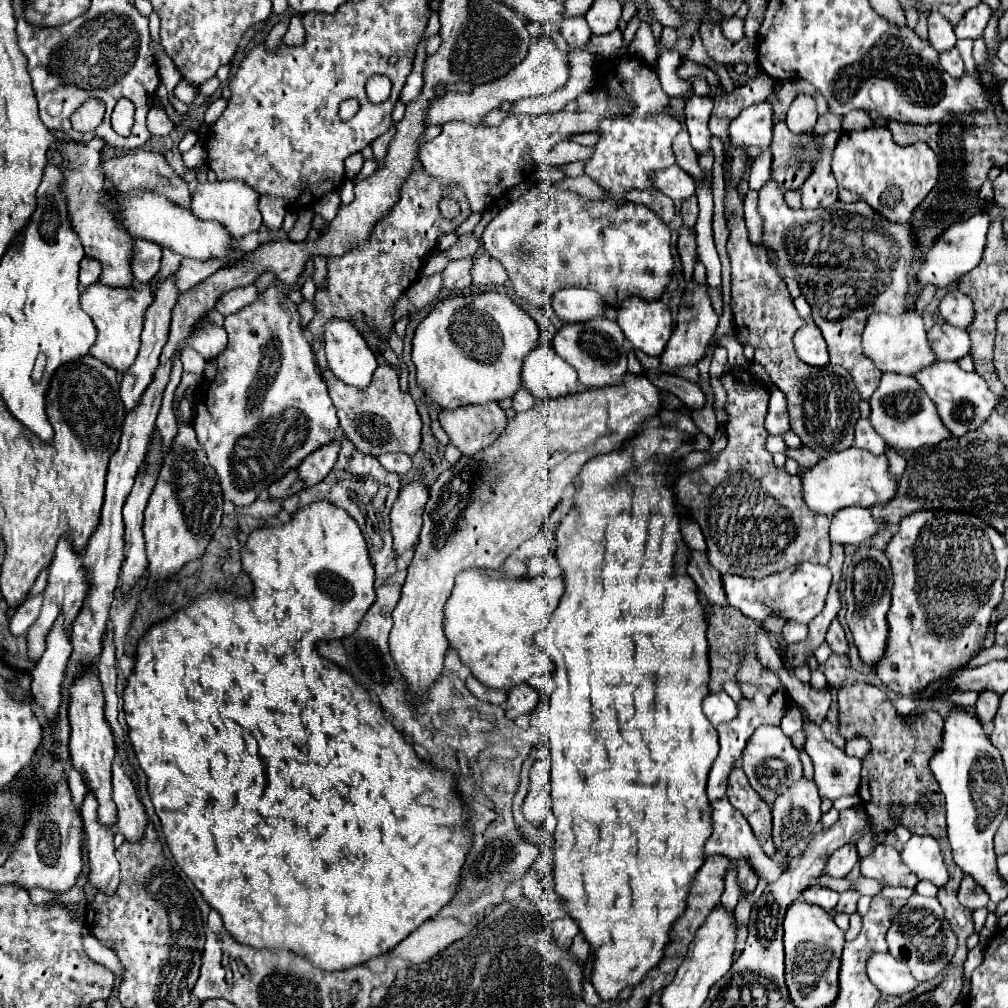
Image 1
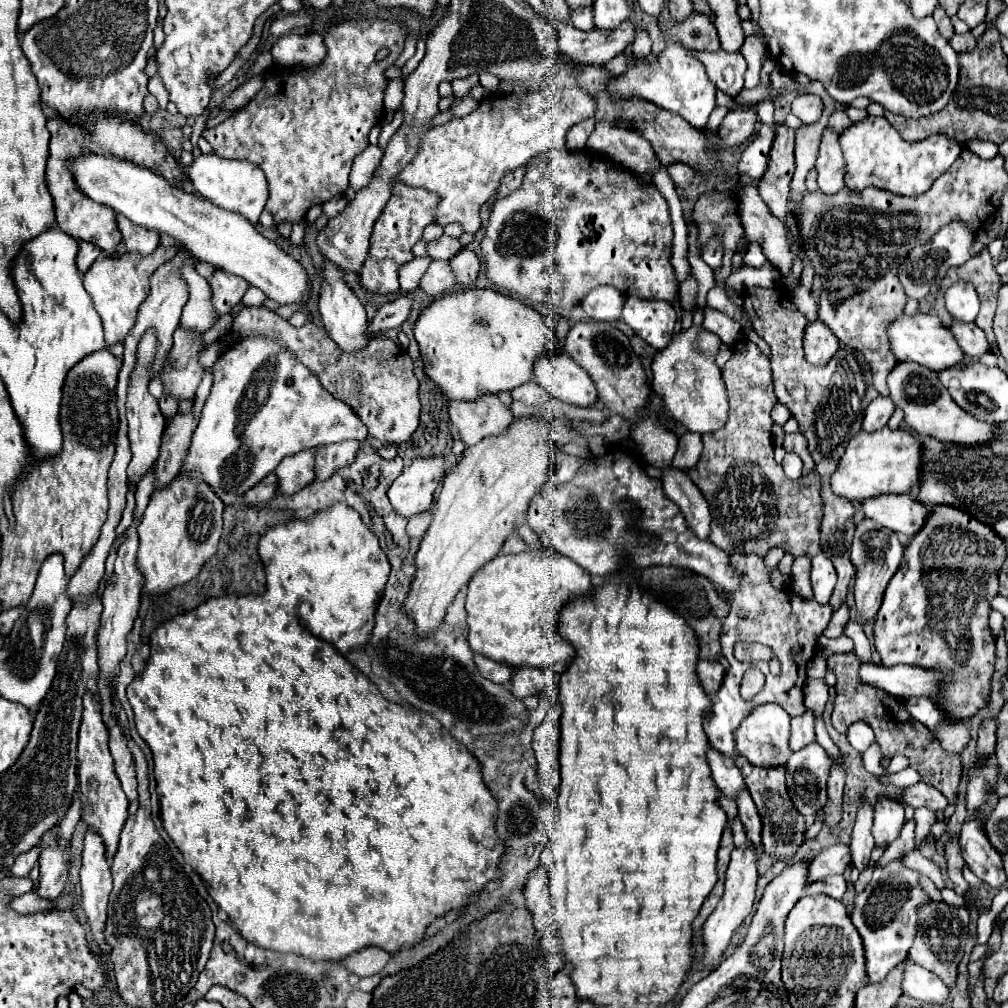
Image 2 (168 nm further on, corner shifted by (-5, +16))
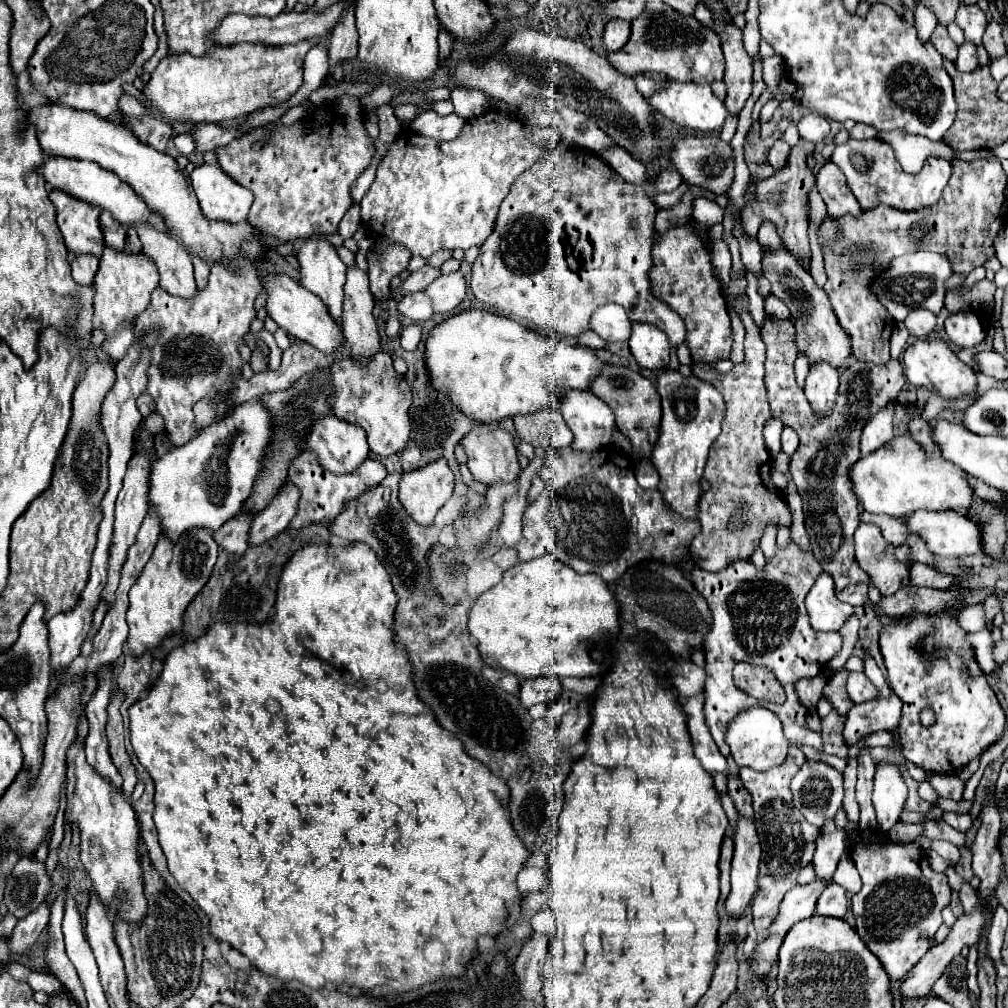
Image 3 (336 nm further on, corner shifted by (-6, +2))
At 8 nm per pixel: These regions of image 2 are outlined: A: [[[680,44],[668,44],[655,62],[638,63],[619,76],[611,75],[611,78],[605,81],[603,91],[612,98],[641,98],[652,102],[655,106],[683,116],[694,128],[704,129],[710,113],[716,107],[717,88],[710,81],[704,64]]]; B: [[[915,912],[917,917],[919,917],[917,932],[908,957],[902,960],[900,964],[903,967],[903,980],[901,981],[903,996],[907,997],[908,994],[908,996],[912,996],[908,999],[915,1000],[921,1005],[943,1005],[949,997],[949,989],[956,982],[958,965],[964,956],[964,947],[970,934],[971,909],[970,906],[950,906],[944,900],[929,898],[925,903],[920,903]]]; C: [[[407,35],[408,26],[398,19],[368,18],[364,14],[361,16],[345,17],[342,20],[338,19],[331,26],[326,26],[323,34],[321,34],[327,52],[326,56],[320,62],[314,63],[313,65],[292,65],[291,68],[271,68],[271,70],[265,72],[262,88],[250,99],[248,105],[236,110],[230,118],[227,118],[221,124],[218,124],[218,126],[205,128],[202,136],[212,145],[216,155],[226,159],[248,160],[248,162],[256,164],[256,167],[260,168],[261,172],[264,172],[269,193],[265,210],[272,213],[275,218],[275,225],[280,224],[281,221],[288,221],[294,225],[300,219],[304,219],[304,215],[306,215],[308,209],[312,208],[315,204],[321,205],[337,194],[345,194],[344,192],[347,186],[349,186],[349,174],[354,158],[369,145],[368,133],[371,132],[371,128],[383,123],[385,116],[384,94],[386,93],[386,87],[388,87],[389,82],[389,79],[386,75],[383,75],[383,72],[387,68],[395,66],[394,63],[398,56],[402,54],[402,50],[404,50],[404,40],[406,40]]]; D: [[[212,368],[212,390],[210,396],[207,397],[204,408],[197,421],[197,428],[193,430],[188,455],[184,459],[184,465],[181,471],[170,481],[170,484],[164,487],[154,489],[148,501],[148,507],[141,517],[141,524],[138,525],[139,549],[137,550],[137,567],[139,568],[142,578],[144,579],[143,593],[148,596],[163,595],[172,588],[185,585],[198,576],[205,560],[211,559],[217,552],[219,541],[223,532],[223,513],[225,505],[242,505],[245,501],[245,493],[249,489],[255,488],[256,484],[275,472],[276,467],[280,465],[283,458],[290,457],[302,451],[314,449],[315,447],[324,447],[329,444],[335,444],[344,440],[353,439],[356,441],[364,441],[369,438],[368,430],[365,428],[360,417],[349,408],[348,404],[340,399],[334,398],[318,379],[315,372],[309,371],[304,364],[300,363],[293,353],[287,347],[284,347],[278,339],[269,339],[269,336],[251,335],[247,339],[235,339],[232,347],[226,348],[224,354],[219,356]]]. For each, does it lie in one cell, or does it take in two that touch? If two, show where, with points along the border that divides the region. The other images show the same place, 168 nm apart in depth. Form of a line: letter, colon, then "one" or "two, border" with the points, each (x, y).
A: one
B: two, border (908, 957), (935, 973), (949, 988)
C: one
D: two, border (180, 472), (195, 470), (221, 499), (224, 505)

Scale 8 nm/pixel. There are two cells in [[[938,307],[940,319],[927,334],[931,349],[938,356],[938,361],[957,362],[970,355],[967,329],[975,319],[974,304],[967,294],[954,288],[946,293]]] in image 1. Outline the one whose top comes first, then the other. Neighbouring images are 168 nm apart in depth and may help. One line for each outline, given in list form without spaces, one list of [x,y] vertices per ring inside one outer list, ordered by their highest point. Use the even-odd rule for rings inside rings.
[[[958,288],[950,289],[941,299],[938,306],[938,316],[942,321],[948,322],[951,326],[966,330],[975,319],[974,304],[967,294]]]
[[[938,319],[935,326],[928,330],[927,337],[938,361],[957,362],[970,355],[971,345],[967,329],[956,328]]]

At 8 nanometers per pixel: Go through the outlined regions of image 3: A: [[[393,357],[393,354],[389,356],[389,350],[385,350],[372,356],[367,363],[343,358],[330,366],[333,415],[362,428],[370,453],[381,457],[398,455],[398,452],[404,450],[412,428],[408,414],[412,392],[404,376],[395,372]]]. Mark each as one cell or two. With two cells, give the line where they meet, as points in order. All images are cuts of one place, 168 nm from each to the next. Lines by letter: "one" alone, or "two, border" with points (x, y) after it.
A: one

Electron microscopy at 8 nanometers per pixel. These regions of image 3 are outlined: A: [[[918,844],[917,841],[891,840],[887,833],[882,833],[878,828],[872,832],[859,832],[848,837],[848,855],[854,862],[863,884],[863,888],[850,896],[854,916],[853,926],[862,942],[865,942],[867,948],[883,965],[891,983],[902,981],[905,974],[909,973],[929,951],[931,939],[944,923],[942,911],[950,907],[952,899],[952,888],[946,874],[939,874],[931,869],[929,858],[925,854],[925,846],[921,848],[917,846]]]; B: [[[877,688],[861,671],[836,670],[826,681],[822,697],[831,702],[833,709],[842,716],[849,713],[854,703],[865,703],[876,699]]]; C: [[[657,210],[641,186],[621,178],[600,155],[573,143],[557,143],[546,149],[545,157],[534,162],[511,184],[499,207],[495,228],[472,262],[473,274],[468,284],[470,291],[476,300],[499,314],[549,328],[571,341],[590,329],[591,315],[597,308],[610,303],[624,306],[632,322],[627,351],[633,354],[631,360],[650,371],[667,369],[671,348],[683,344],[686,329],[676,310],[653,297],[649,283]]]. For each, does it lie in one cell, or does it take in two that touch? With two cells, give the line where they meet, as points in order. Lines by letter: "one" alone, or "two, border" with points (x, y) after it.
A: one
B: two, border (848, 671), (845, 678), (845, 689), (853, 703)
C: two, border (632, 323), (640, 321), (655, 325), (664, 332), (671, 347)

